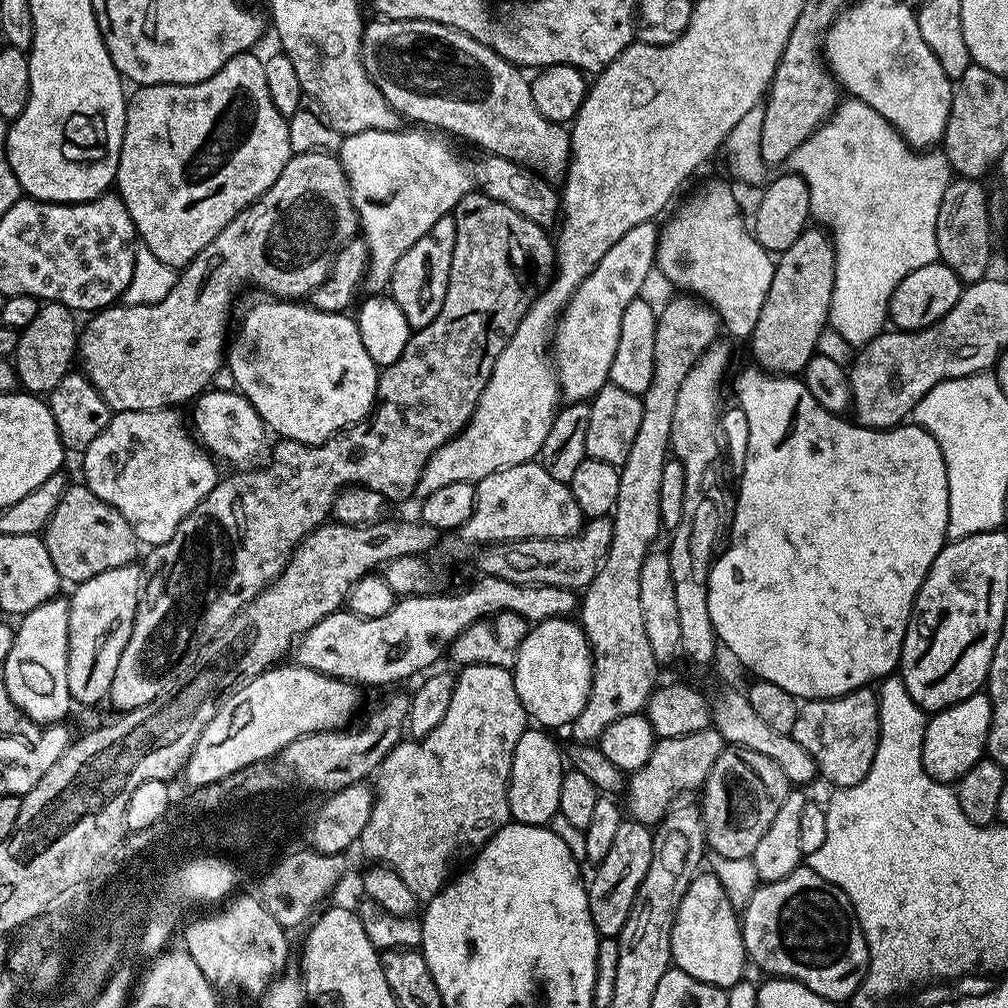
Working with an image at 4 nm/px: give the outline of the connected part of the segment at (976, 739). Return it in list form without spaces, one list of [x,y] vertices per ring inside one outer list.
[[[987,691],[975,692],[970,698],[958,702],[941,712],[933,712],[927,717],[922,742],[922,766],[930,778],[939,784],[955,785],[963,778],[966,770],[985,759],[988,746],[988,731],[992,721],[992,703]]]

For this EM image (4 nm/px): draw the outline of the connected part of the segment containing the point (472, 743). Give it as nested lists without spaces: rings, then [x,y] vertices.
[[[466,664],[459,669],[454,686],[454,698],[450,698],[450,710],[442,717],[442,722],[430,734],[422,740],[405,739],[396,744],[386,754],[386,758],[374,773],[374,799],[370,810],[370,822],[366,822],[366,830],[362,830],[358,841],[358,848],[364,851],[364,856],[368,862],[375,862],[385,868],[392,868],[406,886],[416,896],[417,901],[427,902],[433,900],[448,883],[461,871],[462,866],[467,865],[472,857],[478,855],[486,846],[486,842],[498,829],[509,823],[510,813],[508,811],[508,779],[512,769],[512,759],[514,758],[514,746],[518,746],[518,738],[522,738],[524,729],[529,723],[530,717],[522,706],[522,698],[518,698],[518,690],[514,686],[514,678],[509,669],[502,666],[486,666],[485,664]]]

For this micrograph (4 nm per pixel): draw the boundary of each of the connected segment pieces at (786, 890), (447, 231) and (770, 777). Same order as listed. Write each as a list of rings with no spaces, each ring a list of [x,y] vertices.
[[[801,866],[786,874],[786,878],[761,883],[742,909],[742,931],[747,959],[768,972],[764,974],[802,982],[827,1000],[851,1001],[868,973],[868,943],[850,898],[838,886],[826,882],[822,874],[814,874],[810,867]]]
[[[449,214],[438,218],[434,226],[402,258],[398,258],[398,266],[394,266],[390,295],[398,306],[402,306],[402,314],[406,314],[409,329],[415,330],[430,326],[434,318],[442,310],[442,302],[446,298],[448,279],[450,278],[450,262],[454,258],[454,242],[456,241],[456,218]]]
[[[725,747],[706,778],[702,789],[704,804],[699,805],[700,815],[704,817],[707,847],[722,858],[749,859],[762,834],[766,834],[770,822],[774,822],[782,802],[786,802],[789,791],[786,774],[782,774],[782,770],[778,770],[766,754]]]

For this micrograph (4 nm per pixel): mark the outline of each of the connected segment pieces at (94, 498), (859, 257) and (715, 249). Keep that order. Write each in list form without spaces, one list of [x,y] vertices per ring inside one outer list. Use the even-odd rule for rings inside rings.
[[[83,482],[69,483],[65,487],[58,506],[54,506],[54,514],[44,528],[42,539],[46,551],[50,554],[50,562],[54,562],[54,570],[58,570],[61,581],[68,583],[69,580],[69,585],[72,586],[94,578],[94,574],[102,574],[102,570],[114,570],[118,566],[131,564],[137,559],[135,556],[138,541],[134,530],[130,530],[130,522],[126,522],[126,518],[122,518],[122,514],[118,514],[114,506],[102,502],[102,498],[98,498],[98,494],[90,491],[87,484]]]
[[[848,98],[821,128],[814,130],[814,134],[790,154],[786,168],[806,182],[810,190],[811,219],[827,229],[836,252],[827,327],[848,344],[869,344],[885,331],[888,303],[898,282],[902,282],[910,270],[937,263],[938,210],[954,179],[950,162],[940,150],[928,150],[923,154],[913,150],[900,131],[886,122],[878,110],[866,106],[866,102]]]
[[[714,184],[710,188],[704,189],[696,198],[696,200],[688,200],[672,217],[669,218],[665,224],[660,228],[660,240],[656,243],[656,263],[655,267],[658,272],[661,272],[666,279],[672,284],[677,284],[679,291],[684,294],[691,294],[700,297],[701,300],[706,301],[716,311],[716,315],[720,317],[720,323],[725,333],[729,332],[732,336],[742,336],[748,338],[754,326],[758,323],[758,314],[762,311],[763,303],[766,302],[766,296],[770,293],[770,284],[774,280],[776,264],[774,263],[773,253],[767,252],[762,245],[752,235],[749,225],[746,220],[740,217],[740,204],[736,201],[736,196],[724,184]]]

